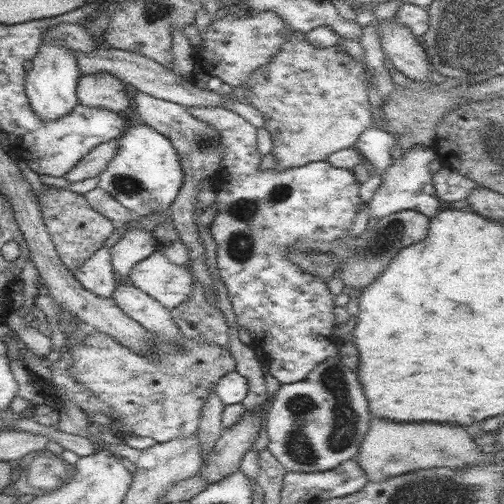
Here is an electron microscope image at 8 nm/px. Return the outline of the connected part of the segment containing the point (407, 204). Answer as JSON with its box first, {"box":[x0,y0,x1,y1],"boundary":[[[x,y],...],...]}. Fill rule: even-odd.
{"box":[367,146,440,220],"boundary":[[[414,146],[404,150],[402,158],[396,158],[388,169],[382,171],[382,183],[374,192],[372,200],[367,203],[371,217],[379,220],[400,210],[417,210],[428,216],[430,220],[440,214],[440,199],[433,185],[430,164],[438,158],[434,147]]]}

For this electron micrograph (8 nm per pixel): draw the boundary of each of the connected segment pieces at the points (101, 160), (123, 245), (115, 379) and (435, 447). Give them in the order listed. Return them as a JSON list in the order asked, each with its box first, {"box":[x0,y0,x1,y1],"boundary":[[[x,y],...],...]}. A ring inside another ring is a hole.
[{"box":[64,139,119,182],"boundary":[[[114,139],[111,142],[104,142],[95,148],[92,148],[87,156],[84,156],[74,169],[68,171],[64,178],[68,182],[80,182],[80,180],[86,180],[86,178],[92,178],[98,176],[100,171],[106,169],[108,161],[112,160],[117,154],[117,146],[119,146],[118,140]]]},{"box":[110,228,157,280],"boundary":[[[126,228],[125,234],[110,248],[113,274],[127,280],[132,268],[157,250],[157,238],[152,230]]]},{"box":[70,330,236,443],"boundary":[[[90,330],[82,344],[72,346],[70,375],[84,383],[92,395],[112,407],[112,418],[121,427],[122,437],[150,436],[158,443],[192,436],[200,424],[202,405],[208,393],[226,373],[236,370],[228,351],[204,340],[192,340],[178,334],[174,344],[166,344],[150,332],[155,354],[150,358],[135,354],[102,330]]]},{"box":[355,417,488,482],"boundary":[[[371,417],[371,425],[355,456],[370,482],[385,481],[387,478],[418,469],[432,467],[466,468],[480,465],[488,456],[472,440],[468,427],[458,424],[432,424],[432,422],[400,422],[386,418]]]}]

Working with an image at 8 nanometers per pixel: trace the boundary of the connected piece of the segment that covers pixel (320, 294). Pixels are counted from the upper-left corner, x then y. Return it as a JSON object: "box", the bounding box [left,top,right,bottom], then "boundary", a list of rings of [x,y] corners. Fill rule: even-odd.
{"box":[188,107,363,384],"boundary":[[[190,107],[188,110],[197,120],[210,124],[222,136],[223,157],[218,171],[220,176],[224,170],[228,174],[226,180],[220,180],[212,204],[218,207],[218,212],[210,224],[210,233],[217,246],[219,275],[228,289],[238,328],[247,328],[254,334],[255,346],[269,354],[269,372],[280,384],[304,380],[318,364],[330,357],[339,358],[343,342],[332,332],[337,325],[334,314],[336,296],[330,292],[328,283],[297,268],[286,256],[286,251],[296,241],[332,242],[341,237],[348,238],[359,212],[358,206],[363,203],[359,195],[360,183],[356,181],[353,169],[338,168],[324,160],[282,172],[261,170],[262,155],[257,148],[256,126],[224,107]]]}

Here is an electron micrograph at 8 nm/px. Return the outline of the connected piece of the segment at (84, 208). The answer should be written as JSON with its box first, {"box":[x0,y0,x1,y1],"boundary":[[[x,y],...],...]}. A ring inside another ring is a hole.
{"box":[37,186,116,272],"boundary":[[[50,186],[38,192],[37,200],[43,213],[44,225],[51,235],[58,256],[71,272],[80,268],[86,259],[104,245],[116,227],[108,218],[89,206],[85,195]]]}

